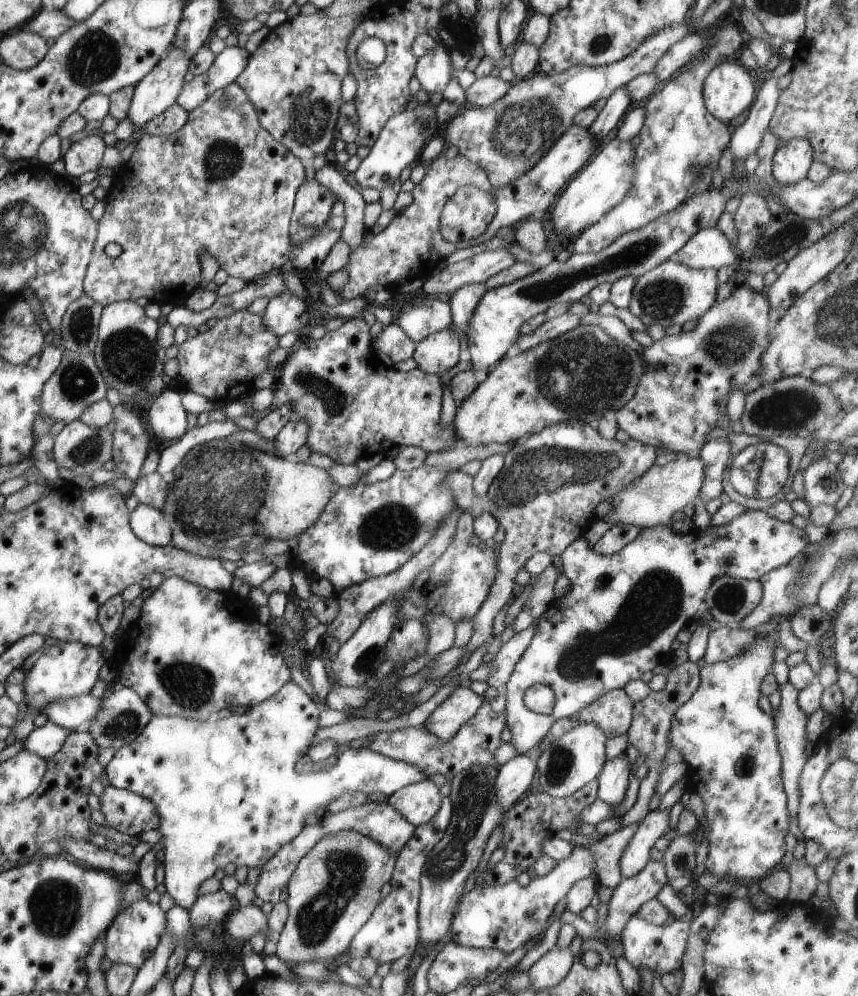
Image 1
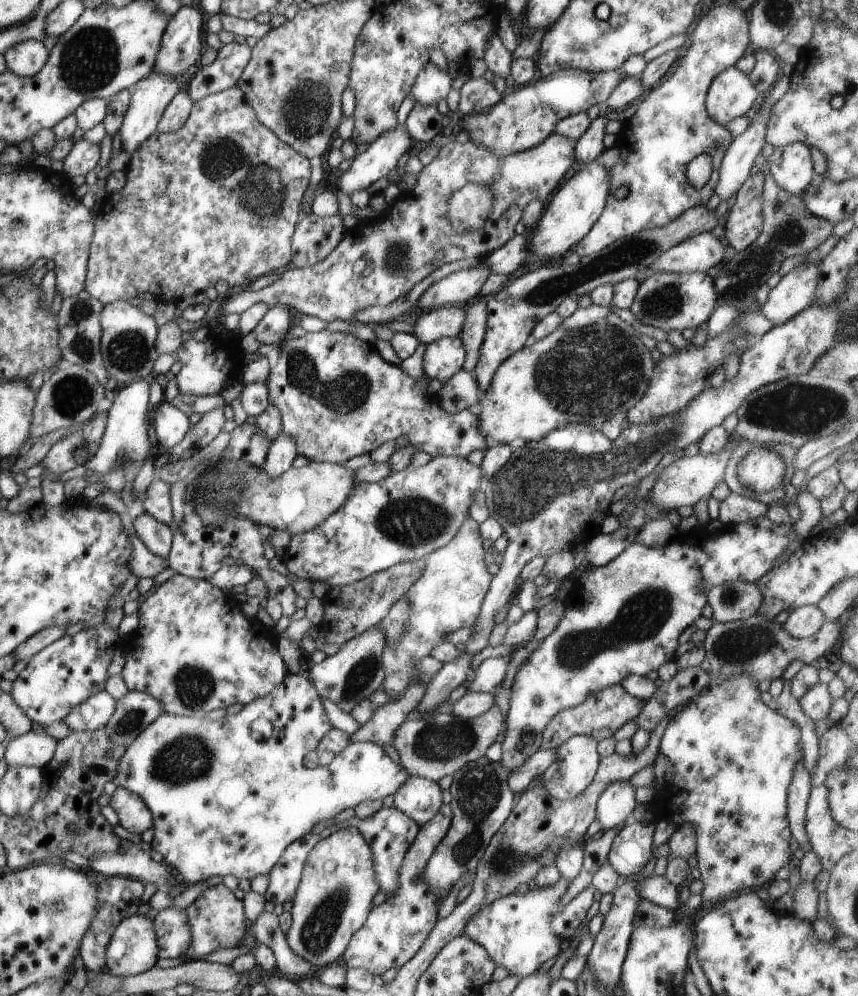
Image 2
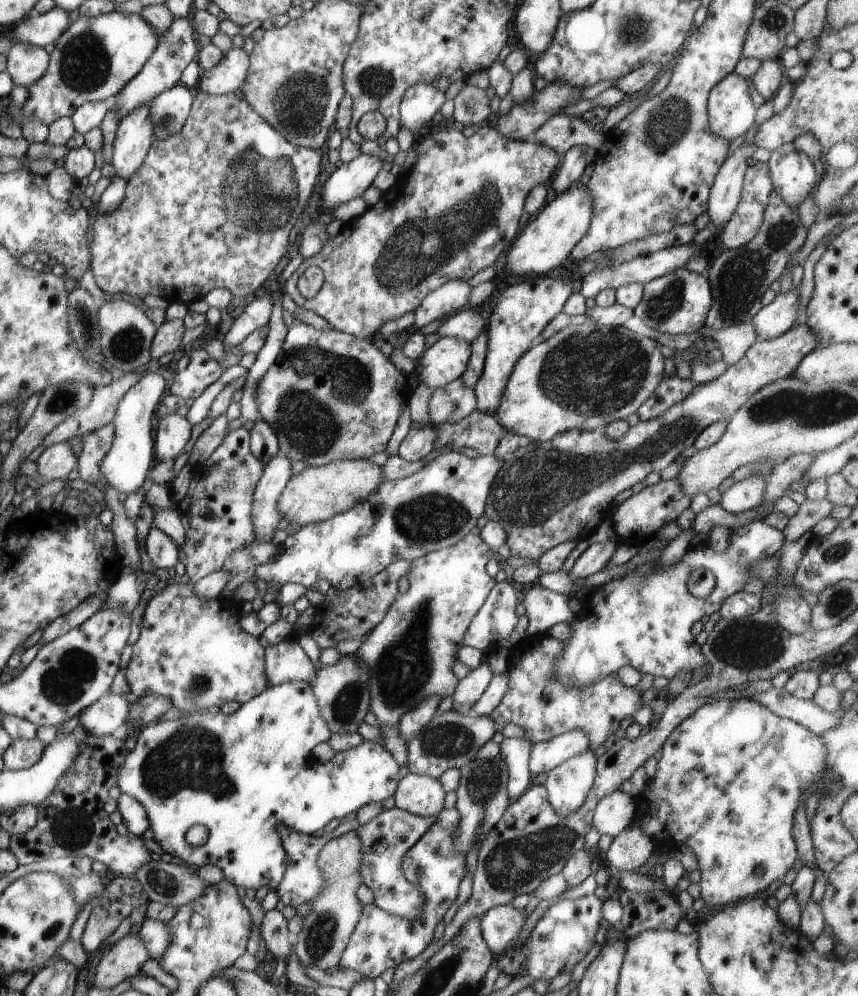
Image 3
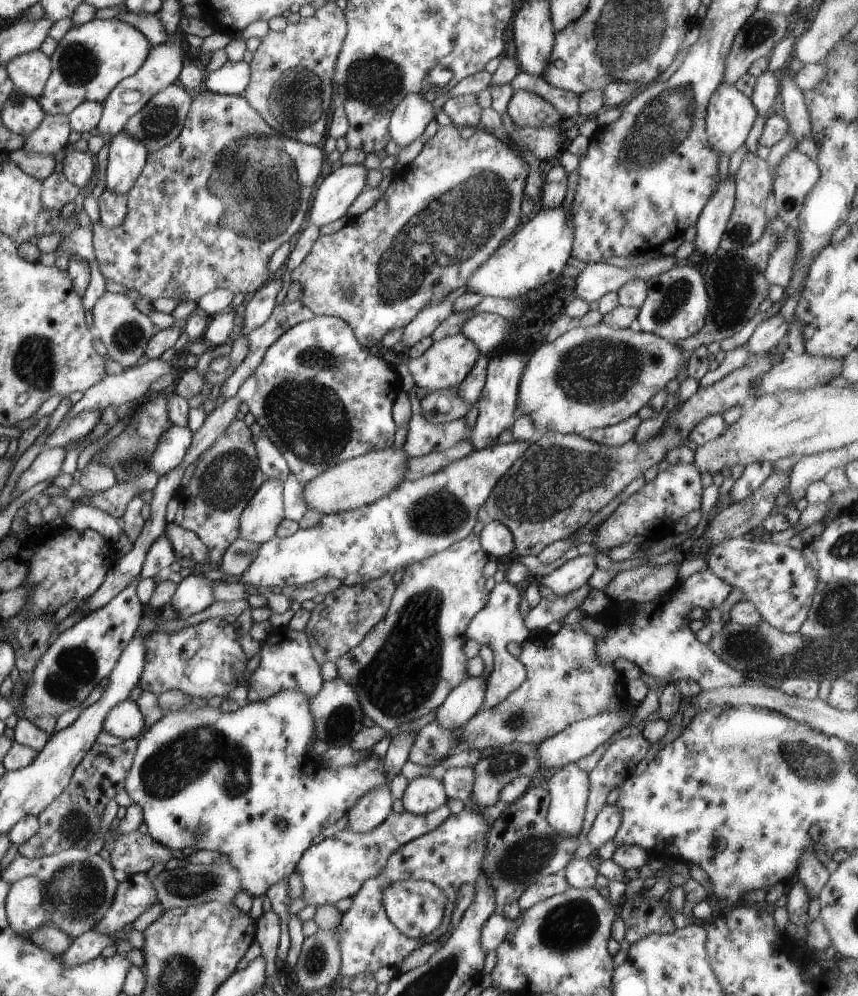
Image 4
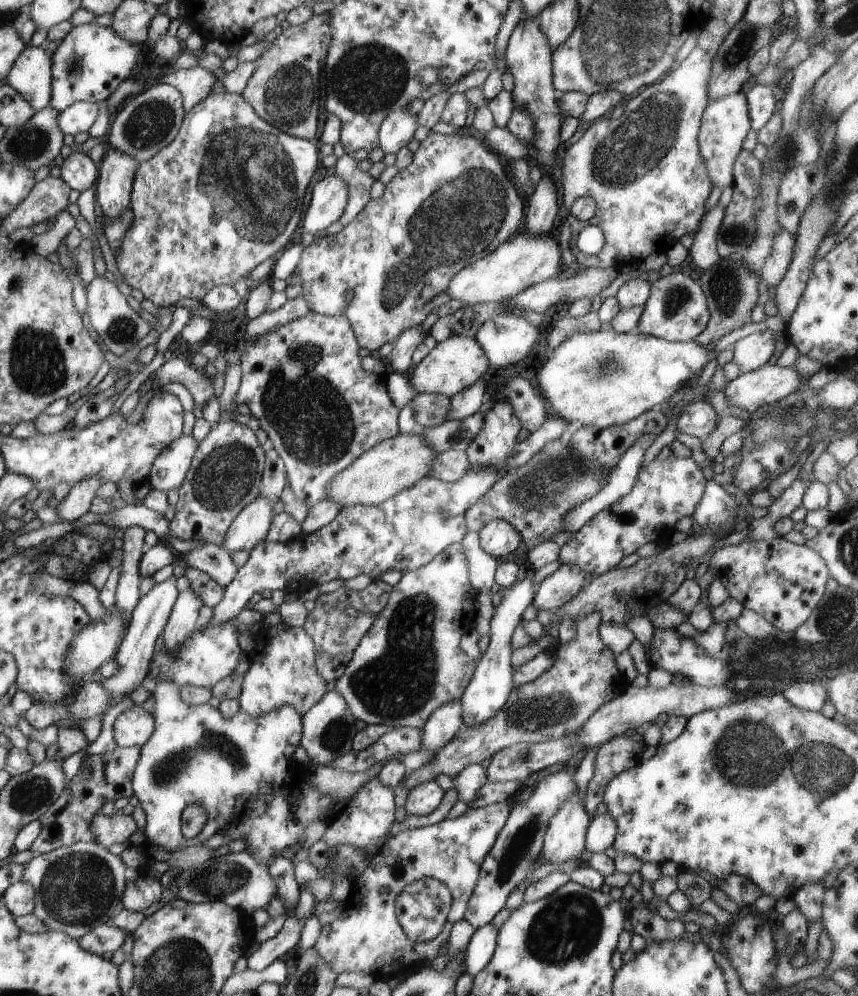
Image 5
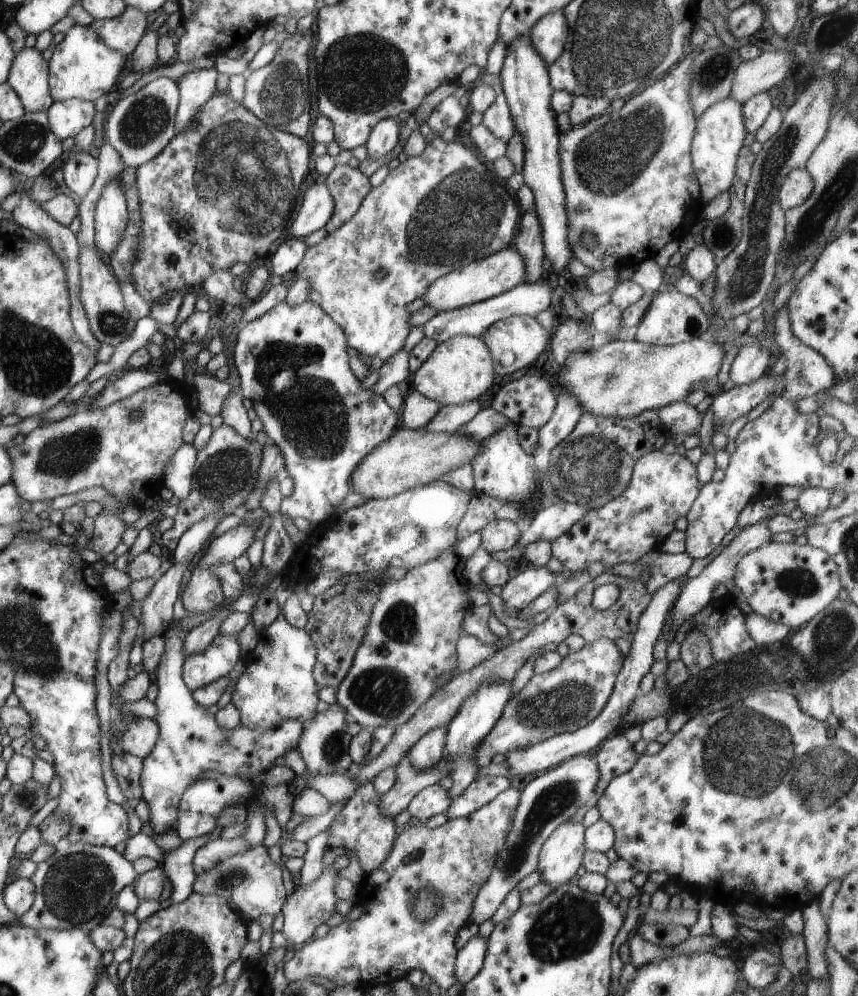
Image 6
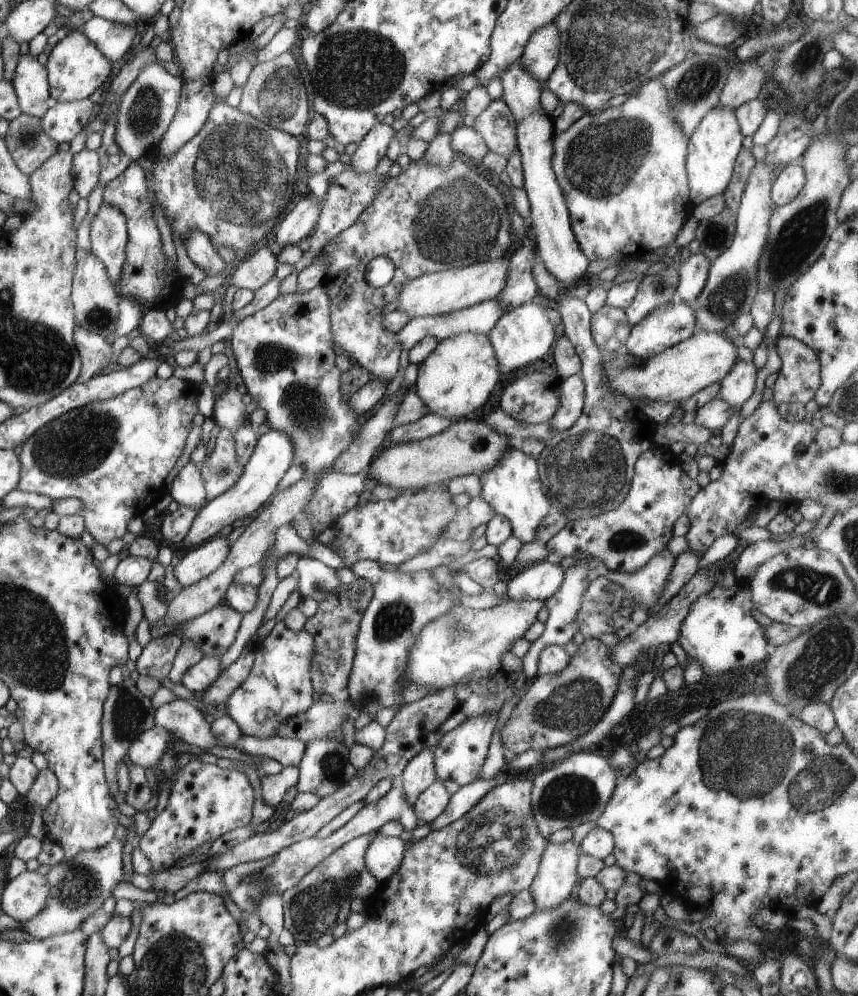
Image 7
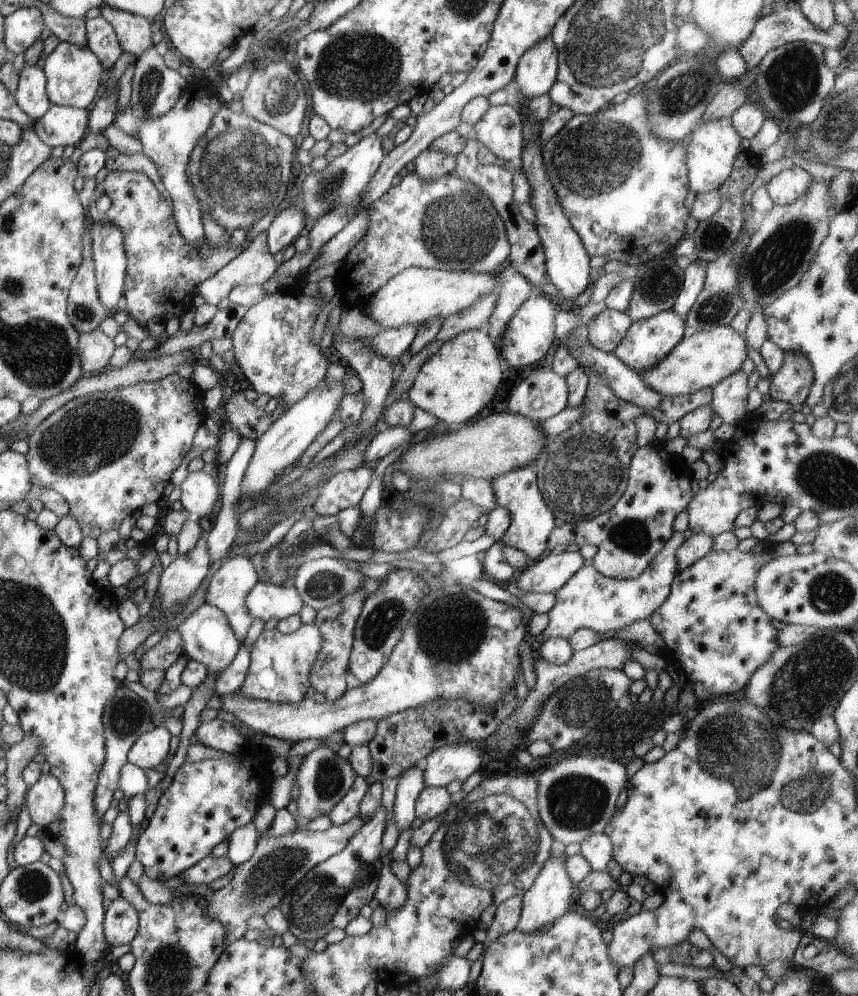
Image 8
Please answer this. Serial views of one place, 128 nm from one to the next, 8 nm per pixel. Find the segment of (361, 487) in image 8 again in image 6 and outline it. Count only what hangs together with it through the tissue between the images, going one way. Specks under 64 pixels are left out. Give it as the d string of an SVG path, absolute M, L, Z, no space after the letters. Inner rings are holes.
M284 300L269 308L265 314L261 314L259 318L242 324L235 338L235 346L233 346L233 360L235 361L235 370L239 375L239 392L243 398L249 399L253 411L257 418L263 424L262 431L269 437L273 443L280 449L284 460L285 473L293 480L294 490L288 497L282 498L280 503L279 514L293 520L296 517L302 517L309 523L313 523L315 527L322 524L339 506L341 501L351 492L350 476L358 466L359 462L371 451L374 450L382 441L385 441L394 431L395 423L398 419L398 412L395 412L385 404L384 399L371 395L368 390L359 388L360 380L351 373L348 366L348 358L351 356L349 347L346 344L346 338L343 330L331 321L331 318L320 310L315 302L303 300L299 305L288 306Z

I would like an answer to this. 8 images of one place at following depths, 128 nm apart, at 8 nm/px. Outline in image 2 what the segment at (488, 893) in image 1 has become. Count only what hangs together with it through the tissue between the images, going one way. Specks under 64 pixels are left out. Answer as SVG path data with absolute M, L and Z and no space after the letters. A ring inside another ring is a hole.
M560 876L560 880L551 887L537 887L527 890L523 895L517 892L495 900L491 905L477 912L463 928L462 934L476 944L483 946L487 955L494 963L494 967L501 967L507 971L507 975L513 975L523 979L532 974L543 962L555 957L561 950L559 942L554 938L550 928L553 909L560 900L564 891L568 888L566 879Z

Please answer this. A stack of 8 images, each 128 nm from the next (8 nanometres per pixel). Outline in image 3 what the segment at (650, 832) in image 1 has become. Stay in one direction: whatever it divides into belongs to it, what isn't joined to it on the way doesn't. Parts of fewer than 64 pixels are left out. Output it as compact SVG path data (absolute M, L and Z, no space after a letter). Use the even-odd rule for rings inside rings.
M627 824L612 838L605 851L605 862L611 870L631 872L645 864L647 858L654 852L655 844L639 828L641 826Z

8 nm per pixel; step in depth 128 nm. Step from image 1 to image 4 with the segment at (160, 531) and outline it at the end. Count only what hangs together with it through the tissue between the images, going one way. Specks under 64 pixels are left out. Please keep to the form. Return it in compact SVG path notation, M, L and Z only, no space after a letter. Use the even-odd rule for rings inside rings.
M164 534L158 536L153 540L153 544L149 546L149 550L145 554L139 579L162 574L175 563L175 560L176 556L169 539Z

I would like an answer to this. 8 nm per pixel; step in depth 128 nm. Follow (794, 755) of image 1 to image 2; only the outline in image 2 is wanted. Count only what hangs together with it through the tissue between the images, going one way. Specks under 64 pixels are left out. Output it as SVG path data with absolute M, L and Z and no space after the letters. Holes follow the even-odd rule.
M800 761L795 766L793 779L786 795L786 818L790 827L790 836L804 852L812 850L804 832L805 810L810 789L810 774Z

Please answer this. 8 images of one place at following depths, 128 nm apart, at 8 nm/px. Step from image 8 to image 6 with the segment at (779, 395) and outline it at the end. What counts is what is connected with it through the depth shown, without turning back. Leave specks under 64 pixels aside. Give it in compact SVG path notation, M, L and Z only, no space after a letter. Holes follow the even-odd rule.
M786 307L780 308L775 315L773 340L779 348L779 355L785 358L785 372L782 374L784 378L784 388L779 394L788 402L799 401L800 399L815 395L824 389L831 389L835 386L833 382L832 371L825 363L825 360L811 348L804 346L790 330L788 313Z

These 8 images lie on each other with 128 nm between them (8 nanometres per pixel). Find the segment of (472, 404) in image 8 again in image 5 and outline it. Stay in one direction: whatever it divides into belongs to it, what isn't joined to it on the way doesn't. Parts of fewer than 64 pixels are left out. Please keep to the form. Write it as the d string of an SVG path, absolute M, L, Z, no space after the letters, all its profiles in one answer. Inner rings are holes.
M451 335L436 342L427 356L408 371L410 385L417 393L441 394L451 398L481 376L490 375L488 360L474 337Z

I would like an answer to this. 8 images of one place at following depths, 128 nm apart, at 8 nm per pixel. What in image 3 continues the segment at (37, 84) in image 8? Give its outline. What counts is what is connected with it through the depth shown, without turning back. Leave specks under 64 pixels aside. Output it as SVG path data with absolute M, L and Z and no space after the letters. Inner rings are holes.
M13 43L6 51L6 67L13 84L29 87L39 81L48 65L49 55L41 46Z

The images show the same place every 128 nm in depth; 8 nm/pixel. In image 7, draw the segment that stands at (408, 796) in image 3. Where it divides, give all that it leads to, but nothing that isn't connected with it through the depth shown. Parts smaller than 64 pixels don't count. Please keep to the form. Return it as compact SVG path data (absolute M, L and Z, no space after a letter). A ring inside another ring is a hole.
M436 780L419 794L414 806L411 808L415 817L427 824L443 812L449 798L450 796L447 794L442 782Z

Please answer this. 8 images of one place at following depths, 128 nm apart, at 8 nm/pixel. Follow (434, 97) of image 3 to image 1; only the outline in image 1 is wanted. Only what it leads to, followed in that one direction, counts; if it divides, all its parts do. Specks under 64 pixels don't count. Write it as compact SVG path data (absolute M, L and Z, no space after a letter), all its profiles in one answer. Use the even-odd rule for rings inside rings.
M441 42L436 43L415 63L414 77L421 90L425 90L427 94L441 93L451 79L450 52L443 45Z

